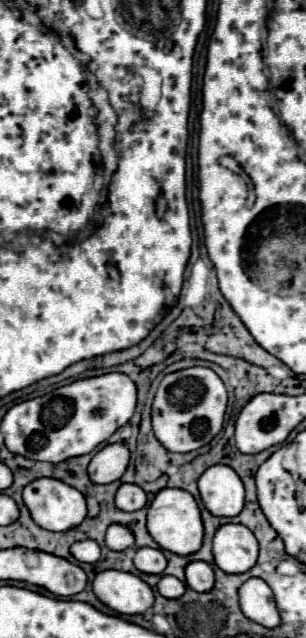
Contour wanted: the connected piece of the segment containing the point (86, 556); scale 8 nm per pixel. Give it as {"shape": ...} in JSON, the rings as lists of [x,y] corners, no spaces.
{"shape":[[[75,542],[75,546],[71,546],[71,554],[75,560],[79,562],[97,562],[99,560],[99,546],[97,542]]]}

